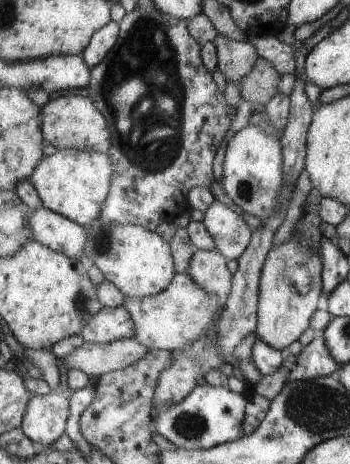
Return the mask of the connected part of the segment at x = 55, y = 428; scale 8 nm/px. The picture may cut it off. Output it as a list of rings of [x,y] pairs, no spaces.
[[[61,390],[38,395],[31,397],[21,428],[38,448],[46,448],[63,437],[69,415],[69,398]]]

